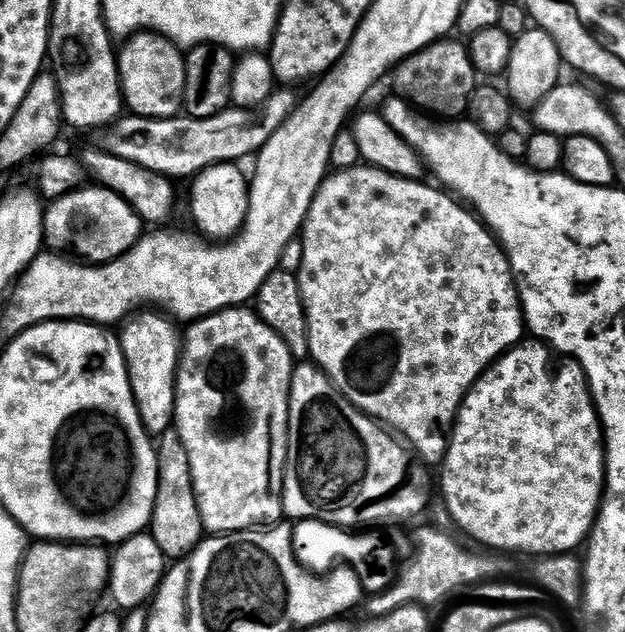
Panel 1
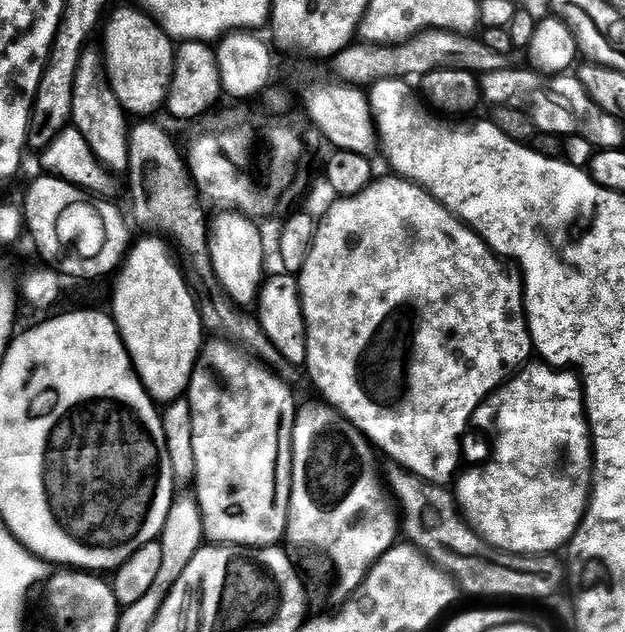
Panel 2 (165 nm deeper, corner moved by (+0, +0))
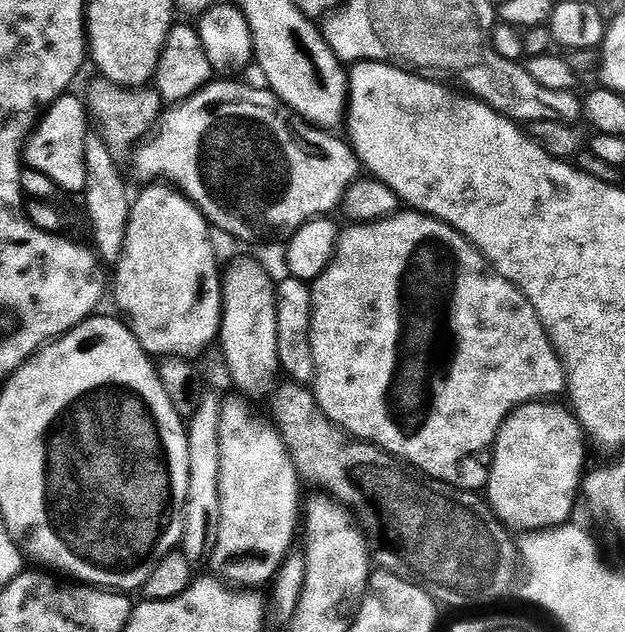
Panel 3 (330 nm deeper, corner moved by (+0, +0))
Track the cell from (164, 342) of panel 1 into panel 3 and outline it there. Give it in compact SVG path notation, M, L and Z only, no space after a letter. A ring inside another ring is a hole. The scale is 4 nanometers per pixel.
M156 182L148 188L140 197L135 197L132 204L130 222L126 230L126 242L122 246L120 260L114 266L116 272L116 304L120 307L119 315L126 321L128 329L134 334L134 338L141 344L149 357L157 358L196 358L199 352L204 352L208 347L217 343L220 334L220 318L224 306L222 295L222 268L216 265L216 252L212 249L212 240L208 237L210 225L204 215L184 197L183 192L164 182Z

